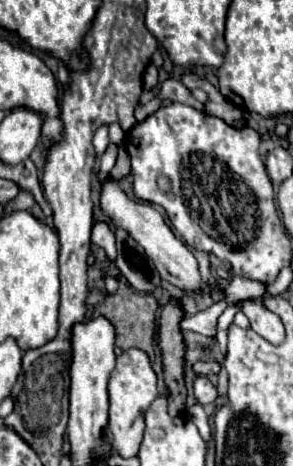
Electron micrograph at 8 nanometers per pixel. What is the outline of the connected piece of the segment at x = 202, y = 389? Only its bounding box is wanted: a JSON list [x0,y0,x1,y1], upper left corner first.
[193,377,217,405]

